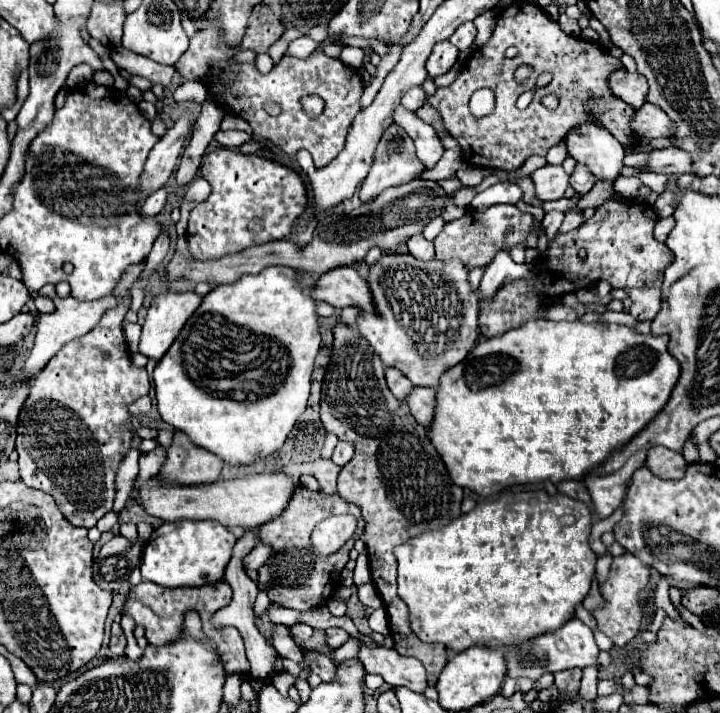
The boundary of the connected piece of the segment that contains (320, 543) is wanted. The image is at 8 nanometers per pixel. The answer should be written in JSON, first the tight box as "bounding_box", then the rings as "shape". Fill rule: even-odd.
{"bounding_box":[313,514,357,554],"shape":[[[351,514],[329,516],[313,530],[313,550],[323,554],[337,552],[355,534],[355,528],[357,522]]]}

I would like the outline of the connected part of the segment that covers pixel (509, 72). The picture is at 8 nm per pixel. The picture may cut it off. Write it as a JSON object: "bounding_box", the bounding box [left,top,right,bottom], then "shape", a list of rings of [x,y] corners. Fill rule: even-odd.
{"bounding_box":[427,2,635,172],"shape":[[[515,2],[499,14],[493,36],[485,46],[471,54],[455,82],[445,88],[437,88],[437,92],[427,98],[427,104],[439,112],[445,130],[461,146],[463,160],[473,166],[509,172],[517,170],[527,156],[545,156],[547,150],[559,144],[573,126],[587,120],[601,122],[625,148],[629,148],[635,142],[629,128],[635,110],[619,98],[613,98],[607,78],[613,70],[623,66],[617,58],[603,52],[605,50],[595,42],[567,36],[543,8],[531,2]],[[511,44],[519,48],[519,56],[513,60],[505,58],[505,50]],[[517,64],[527,64],[533,70],[525,82],[515,82],[513,72]],[[545,70],[553,74],[553,82],[545,88],[537,88],[535,80]],[[479,88],[491,88],[495,92],[495,110],[485,118],[475,118],[469,110],[469,98]],[[527,90],[533,90],[533,102],[525,110],[519,110],[515,102]],[[547,94],[559,96],[559,106],[555,110],[547,110],[541,104],[541,98]]]}

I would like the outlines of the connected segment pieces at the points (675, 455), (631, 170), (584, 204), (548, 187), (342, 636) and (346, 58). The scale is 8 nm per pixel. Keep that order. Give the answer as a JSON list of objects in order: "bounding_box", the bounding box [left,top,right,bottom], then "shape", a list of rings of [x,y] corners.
[{"bounding_box":[645,446,687,480],"shape":[[[653,446],[649,448],[645,466],[663,480],[677,480],[677,478],[683,478],[687,462],[679,452],[673,452],[665,446]]]},{"bounding_box":[621,166,668,193],"shape":[[[623,166],[621,175],[625,177],[638,177],[643,184],[656,193],[662,193],[668,181],[668,177],[663,174],[655,173],[650,170],[638,170],[637,168],[627,166]]]},{"bounding_box":[577,180,615,210],"shape":[[[597,180],[595,182],[595,186],[591,188],[591,192],[587,192],[579,202],[577,202],[577,206],[581,208],[581,210],[585,210],[585,208],[597,208],[597,206],[601,206],[601,202],[607,202],[609,198],[613,198],[615,196],[615,190],[613,190],[613,182],[611,180]]]},{"bounding_box":[531,166,569,202],"shape":[[[543,166],[531,174],[531,180],[535,184],[535,196],[543,202],[547,200],[559,200],[565,194],[565,188],[569,186],[569,176],[565,174],[563,166]]]},{"bounding_box":[325,628,349,650],"shape":[[[327,628],[325,630],[325,644],[327,644],[327,648],[335,650],[335,648],[343,646],[347,640],[349,640],[349,634],[345,630],[341,630],[341,628]]]},{"bounding_box":[341,48,363,68],"shape":[[[345,48],[341,52],[341,60],[353,68],[359,68],[361,66],[361,60],[363,60],[363,50],[361,48]]]}]

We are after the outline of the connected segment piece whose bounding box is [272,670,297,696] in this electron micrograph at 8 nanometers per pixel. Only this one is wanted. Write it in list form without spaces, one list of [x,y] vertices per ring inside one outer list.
[[[287,671],[280,672],[272,678],[273,686],[277,688],[282,696],[288,696],[288,689],[296,682],[296,677]]]

